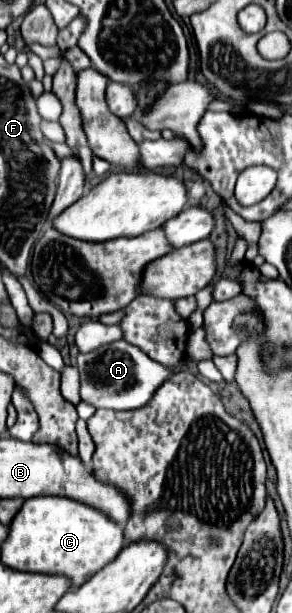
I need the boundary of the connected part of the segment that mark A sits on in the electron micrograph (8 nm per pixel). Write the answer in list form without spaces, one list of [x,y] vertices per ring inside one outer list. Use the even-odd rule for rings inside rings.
[[[117,340],[105,346],[99,346],[93,352],[77,354],[77,370],[81,376],[81,400],[107,410],[135,410],[149,404],[157,388],[169,378],[169,372],[161,368],[155,360],[145,356],[133,344],[125,344],[125,340]]]

